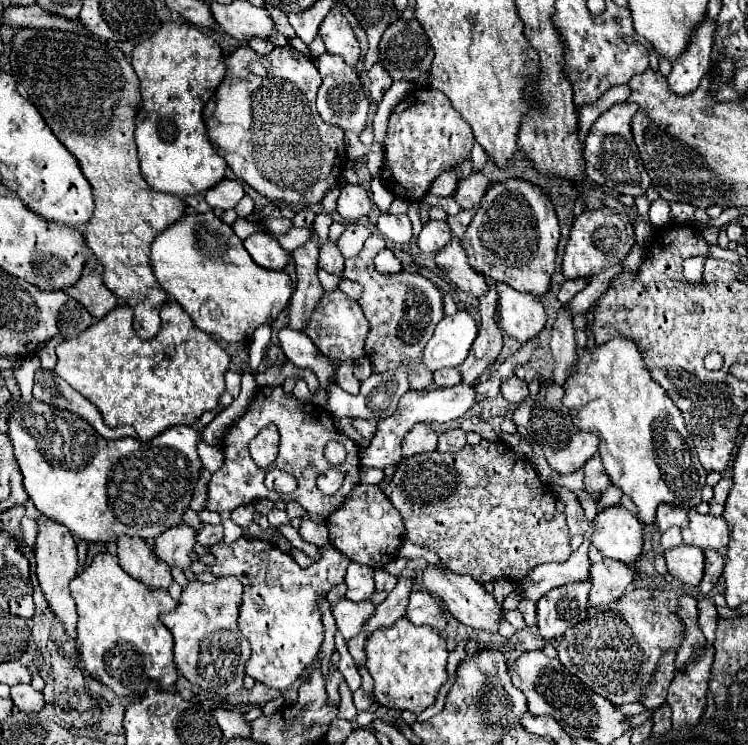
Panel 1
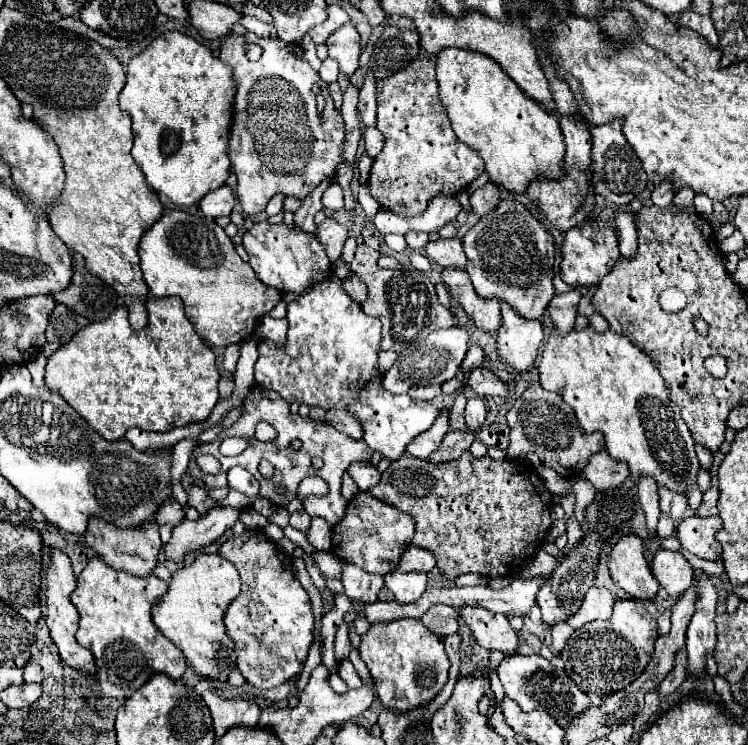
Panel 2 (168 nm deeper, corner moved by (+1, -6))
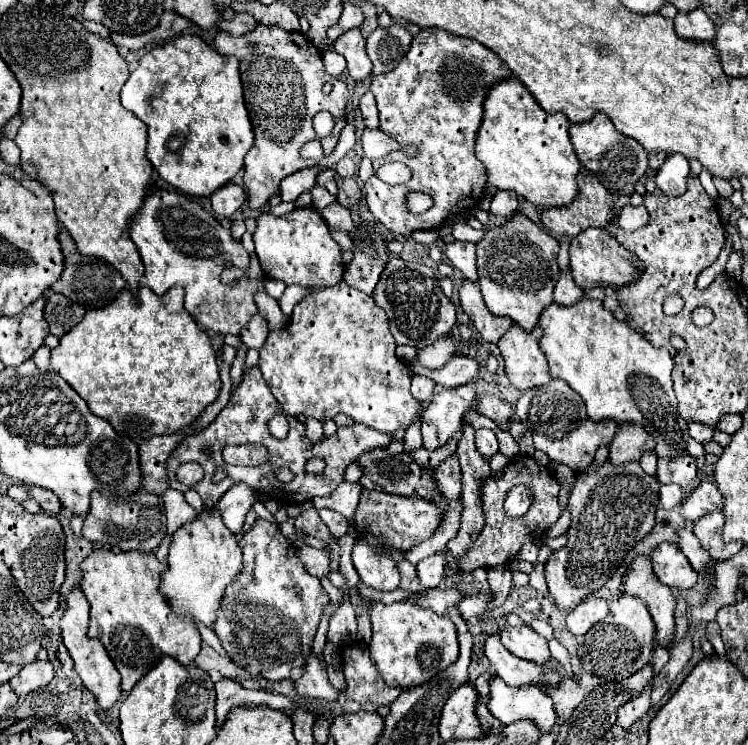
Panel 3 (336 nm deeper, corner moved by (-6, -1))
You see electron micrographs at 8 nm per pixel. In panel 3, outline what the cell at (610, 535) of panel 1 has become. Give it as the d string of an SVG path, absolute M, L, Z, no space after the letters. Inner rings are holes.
M635 557L635 561L629 565L623 591L645 601L655 623L655 643L671 647L675 639L675 597L667 585L657 581L647 557Z

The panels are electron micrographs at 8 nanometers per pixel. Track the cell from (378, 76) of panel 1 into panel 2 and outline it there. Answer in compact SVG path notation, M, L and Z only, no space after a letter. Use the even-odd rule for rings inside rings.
M366 74L366 80L360 88L360 102L358 102L358 114L364 126L376 124L376 78L374 74Z

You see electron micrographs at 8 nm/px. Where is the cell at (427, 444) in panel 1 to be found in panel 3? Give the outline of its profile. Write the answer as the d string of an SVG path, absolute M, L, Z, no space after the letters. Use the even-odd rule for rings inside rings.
M465 383L455 389L441 389L421 417L423 447L437 449L445 445L463 425L465 413L475 401L475 383Z

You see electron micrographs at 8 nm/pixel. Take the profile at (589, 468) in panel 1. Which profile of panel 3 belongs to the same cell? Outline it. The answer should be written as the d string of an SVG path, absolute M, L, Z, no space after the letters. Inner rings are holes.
M621 425L615 433L615 439L611 443L609 459L615 465L627 463L627 461L639 461L643 451L653 449L655 441L641 429L641 425Z

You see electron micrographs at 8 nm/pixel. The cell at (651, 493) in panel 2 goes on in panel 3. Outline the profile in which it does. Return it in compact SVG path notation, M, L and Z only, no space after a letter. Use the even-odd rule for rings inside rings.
M645 451L643 455L641 455L641 467L643 467L643 471L645 473L649 473L649 475L655 475L655 469L657 469L657 455L653 453L653 451Z

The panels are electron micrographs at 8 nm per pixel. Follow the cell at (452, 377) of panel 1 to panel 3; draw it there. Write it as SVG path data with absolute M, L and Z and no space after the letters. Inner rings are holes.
M465 355L451 357L451 361L447 361L441 369L435 369L435 371L425 369L421 365L415 365L413 369L415 375L423 375L441 387L459 387L459 385L471 383L477 379L477 371L479 371L477 363Z

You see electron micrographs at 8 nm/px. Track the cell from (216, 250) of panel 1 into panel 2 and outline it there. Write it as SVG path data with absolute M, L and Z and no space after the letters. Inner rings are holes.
M166 210L144 234L140 240L140 268L150 294L156 298L178 296L186 308L186 318L210 346L244 342L258 326L258 318L282 300L282 290L260 282L250 264L238 256L222 226L184 210Z

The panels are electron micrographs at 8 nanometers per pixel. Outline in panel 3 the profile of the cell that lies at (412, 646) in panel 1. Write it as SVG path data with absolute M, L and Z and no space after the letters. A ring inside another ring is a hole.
M411 601L391 605L371 603L369 617L373 623L373 637L369 641L371 659L389 687L399 685L403 689L411 689L413 685L423 685L457 661L457 631L449 617L437 615L431 609L421 609Z

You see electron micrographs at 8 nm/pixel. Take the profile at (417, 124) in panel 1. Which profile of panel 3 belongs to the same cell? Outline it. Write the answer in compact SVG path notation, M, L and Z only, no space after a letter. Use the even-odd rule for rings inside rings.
M421 29L419 35L413 37L409 53L401 59L401 63L385 75L377 75L371 81L371 93L375 95L377 109L379 109L379 129L391 135L399 145L417 145L419 155L409 159L401 151L393 151L387 155L385 162L375 159L372 161L374 175L365 181L365 201L373 217L383 223L389 231L409 237L413 231L429 231L441 227L449 215L463 213L469 209L475 209L483 197L483 189L487 183L487 169L485 165L475 157L475 137L481 125L481 115L483 115L483 101L493 85L499 81L511 77L509 67L485 45L467 39L467 37L457 37L449 35L443 29ZM401 161L411 169L411 179L403 185L387 185L378 178L377 170L387 162ZM419 191L425 193L433 199L435 205L431 205L425 213L413 215L407 209L407 195Z

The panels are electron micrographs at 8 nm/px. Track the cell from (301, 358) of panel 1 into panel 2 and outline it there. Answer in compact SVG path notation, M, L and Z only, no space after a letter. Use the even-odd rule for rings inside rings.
M262 316L258 322L258 336L268 338L272 342L276 342L278 348L282 348L286 344L286 332L288 332L288 322L286 318L270 318L270 316Z

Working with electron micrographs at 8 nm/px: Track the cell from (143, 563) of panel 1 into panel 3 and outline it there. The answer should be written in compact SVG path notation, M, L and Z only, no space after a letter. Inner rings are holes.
M137 491L129 497L105 497L93 493L91 507L83 523L83 537L91 543L101 543L119 551L153 551L165 537L165 509L155 493Z

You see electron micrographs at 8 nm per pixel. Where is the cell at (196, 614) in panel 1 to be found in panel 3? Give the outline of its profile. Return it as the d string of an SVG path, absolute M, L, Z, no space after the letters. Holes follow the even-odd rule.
M203 509L195 521L181 525L169 545L167 563L169 569L161 575L161 593L167 595L171 607L177 613L191 613L195 621L211 627L221 605L223 589L241 571L241 547L235 535L223 525L221 515L217 511Z

